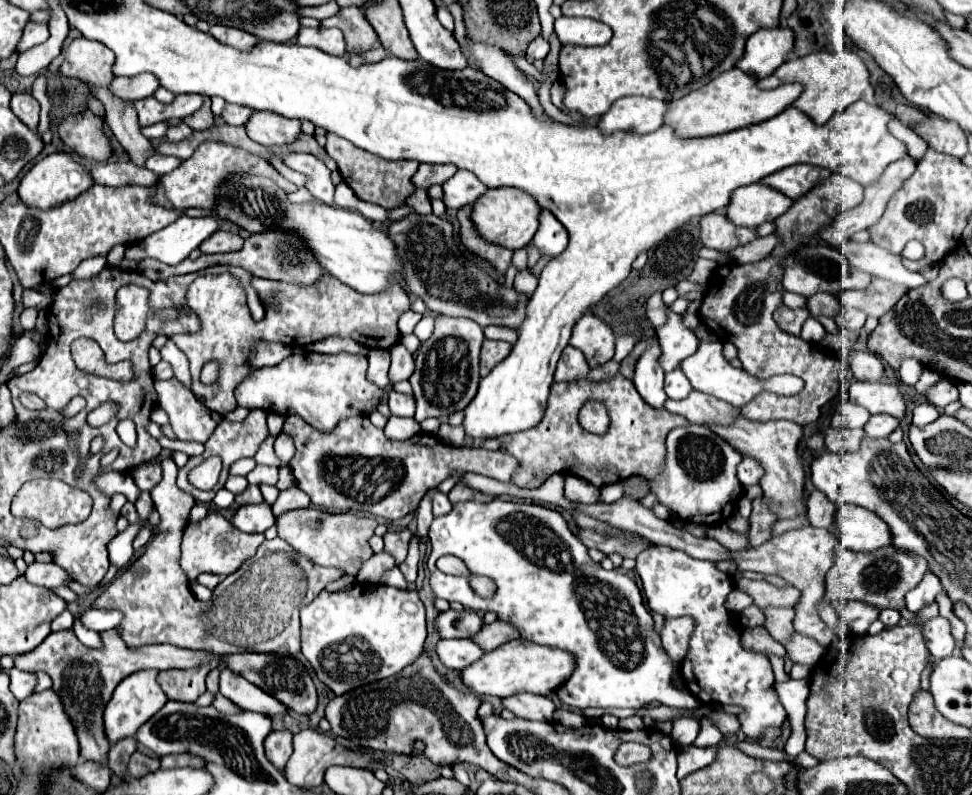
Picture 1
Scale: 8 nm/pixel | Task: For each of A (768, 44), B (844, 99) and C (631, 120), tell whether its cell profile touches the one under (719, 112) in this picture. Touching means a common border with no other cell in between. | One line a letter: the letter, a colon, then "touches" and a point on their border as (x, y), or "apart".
A: touches (747, 72)
B: touches (781, 85)
C: touches (667, 113)

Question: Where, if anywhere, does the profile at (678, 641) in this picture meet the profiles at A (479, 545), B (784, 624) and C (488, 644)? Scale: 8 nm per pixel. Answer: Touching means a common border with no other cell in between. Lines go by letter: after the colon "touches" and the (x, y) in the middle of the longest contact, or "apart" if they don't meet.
A: touches (666, 652)
B: apart
C: apart

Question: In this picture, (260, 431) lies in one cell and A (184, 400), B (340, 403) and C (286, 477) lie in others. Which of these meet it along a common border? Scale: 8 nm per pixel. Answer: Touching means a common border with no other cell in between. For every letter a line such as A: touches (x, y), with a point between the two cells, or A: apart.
A: touches (212, 431)
B: touches (260, 408)
C: apart

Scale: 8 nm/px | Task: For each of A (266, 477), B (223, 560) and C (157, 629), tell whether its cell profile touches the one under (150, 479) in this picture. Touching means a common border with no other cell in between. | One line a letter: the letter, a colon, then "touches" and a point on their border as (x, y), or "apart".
A: apart
B: apart
C: touches (160, 478)

